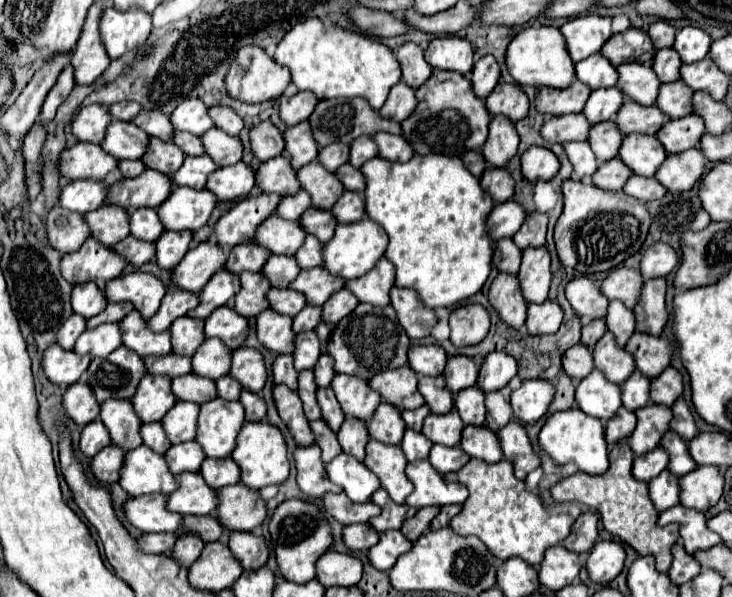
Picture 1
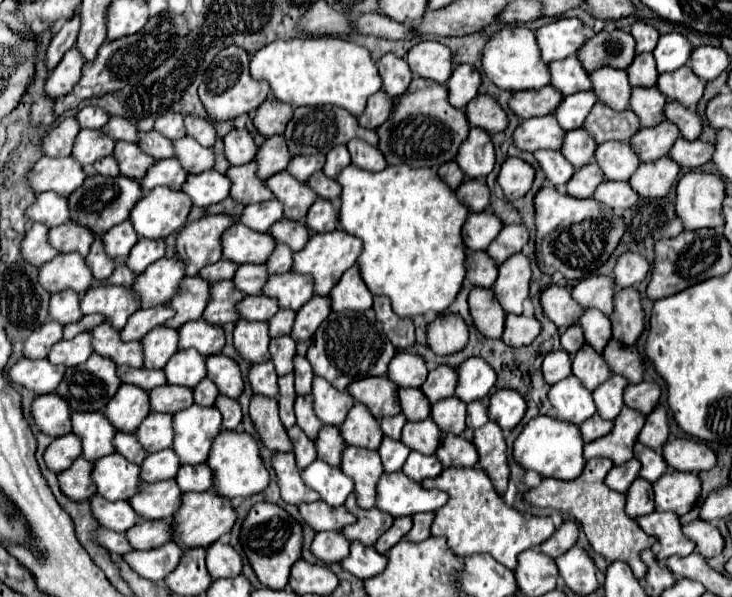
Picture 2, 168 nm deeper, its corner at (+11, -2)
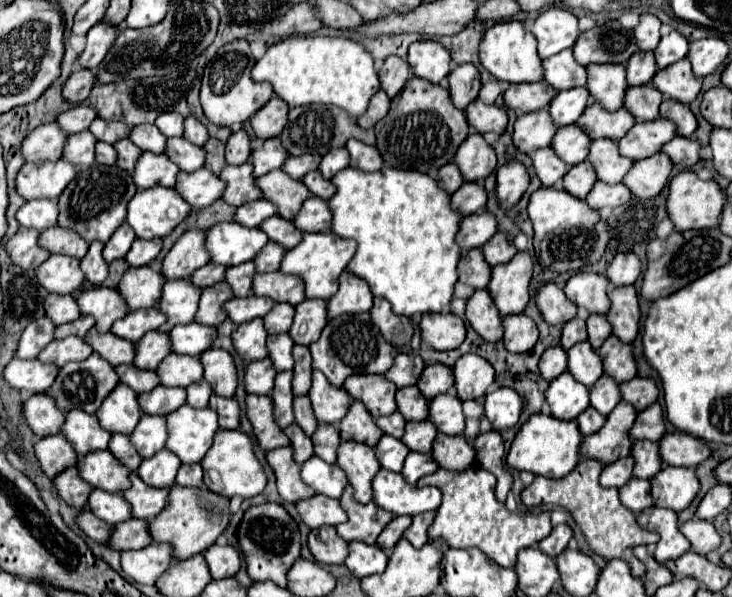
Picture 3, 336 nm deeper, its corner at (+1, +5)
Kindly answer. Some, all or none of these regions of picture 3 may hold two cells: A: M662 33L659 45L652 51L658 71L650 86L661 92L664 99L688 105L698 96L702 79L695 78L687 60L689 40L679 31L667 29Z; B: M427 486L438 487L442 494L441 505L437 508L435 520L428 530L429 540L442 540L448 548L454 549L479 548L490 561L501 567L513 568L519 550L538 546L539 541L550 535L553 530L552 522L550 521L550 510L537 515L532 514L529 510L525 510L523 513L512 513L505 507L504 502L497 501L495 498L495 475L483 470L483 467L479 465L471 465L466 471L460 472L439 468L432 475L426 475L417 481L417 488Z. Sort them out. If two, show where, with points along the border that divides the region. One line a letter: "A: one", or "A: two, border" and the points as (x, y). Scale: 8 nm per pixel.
A: two, border (686, 58), (681, 58), (658, 69)
B: one

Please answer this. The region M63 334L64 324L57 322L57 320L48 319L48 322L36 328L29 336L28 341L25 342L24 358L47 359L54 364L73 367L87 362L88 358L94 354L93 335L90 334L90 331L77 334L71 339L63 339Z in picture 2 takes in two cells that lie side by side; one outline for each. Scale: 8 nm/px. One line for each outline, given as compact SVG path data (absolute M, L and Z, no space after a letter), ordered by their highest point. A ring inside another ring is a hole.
M48 319L45 325L36 328L29 336L24 347L24 358L47 359L53 346L63 339L64 324Z
M82 332L71 339L61 339L47 355L47 360L66 367L79 366L94 354L93 335Z

